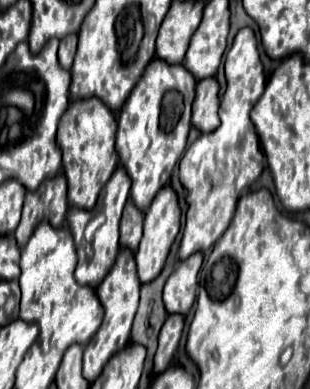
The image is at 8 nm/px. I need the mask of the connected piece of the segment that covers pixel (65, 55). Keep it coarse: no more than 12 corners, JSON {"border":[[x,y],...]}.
{"border":[[77,34],[61,38],[59,64],[69,70],[77,50]]}

